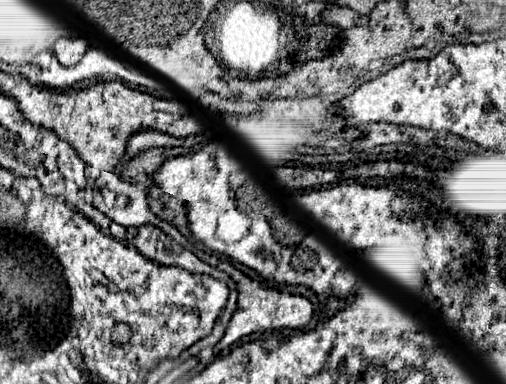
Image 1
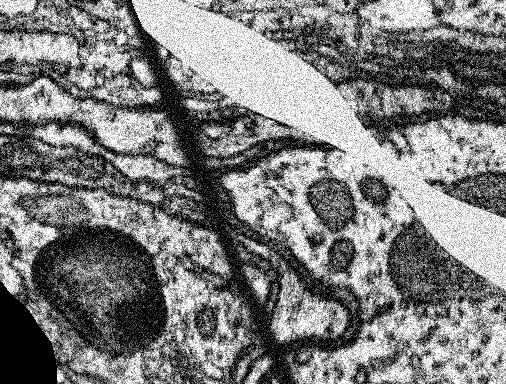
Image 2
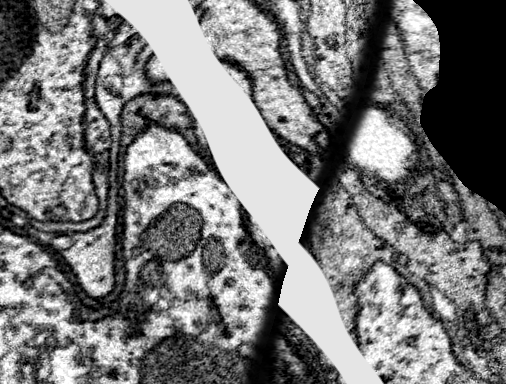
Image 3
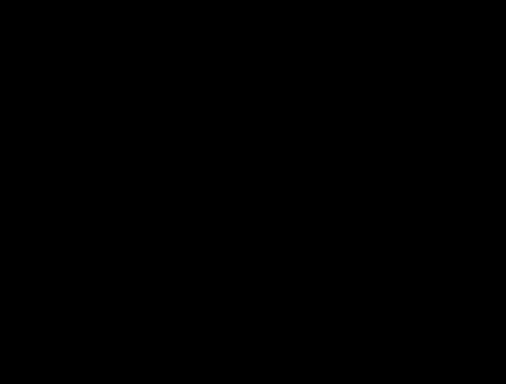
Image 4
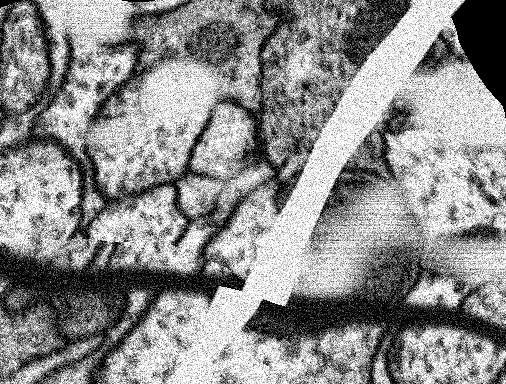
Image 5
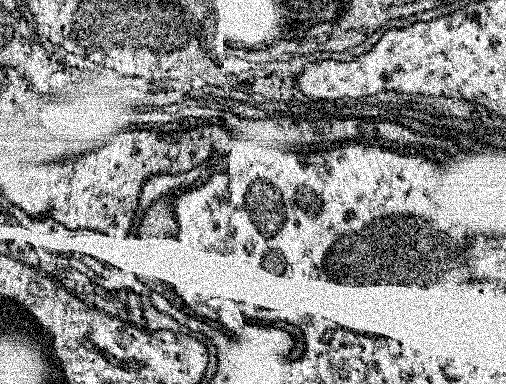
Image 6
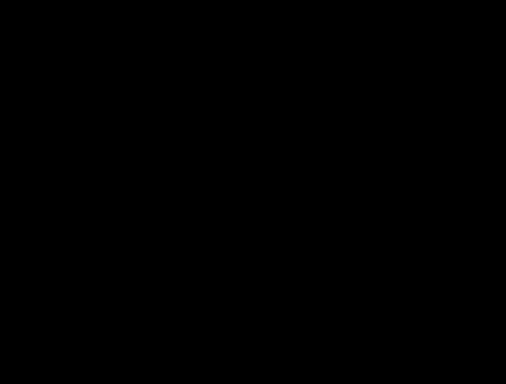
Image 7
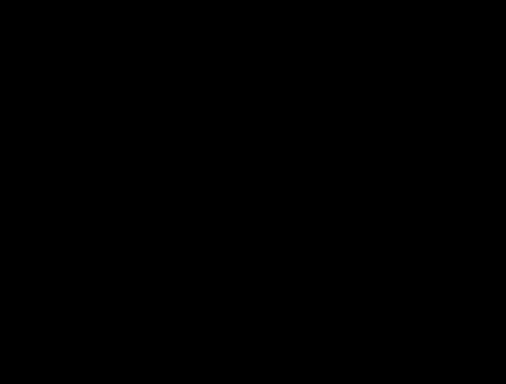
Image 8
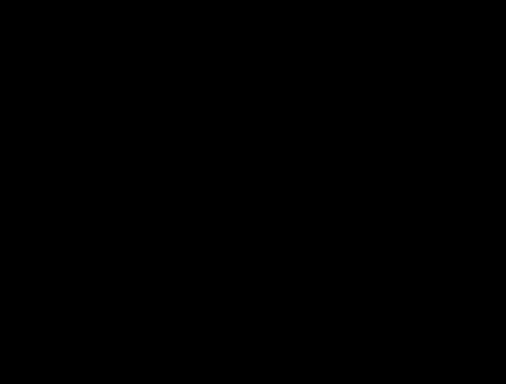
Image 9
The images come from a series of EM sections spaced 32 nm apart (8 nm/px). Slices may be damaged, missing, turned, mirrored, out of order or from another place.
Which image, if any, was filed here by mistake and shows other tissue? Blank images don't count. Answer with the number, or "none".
5

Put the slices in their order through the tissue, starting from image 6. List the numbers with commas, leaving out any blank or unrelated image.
6, 2, 1, 3

